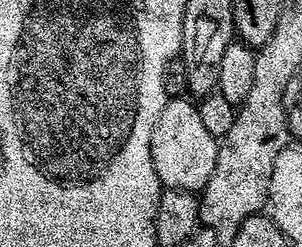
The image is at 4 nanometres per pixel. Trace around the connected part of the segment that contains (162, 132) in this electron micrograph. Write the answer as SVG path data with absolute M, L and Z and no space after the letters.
M166 99L151 134L151 162L155 162L155 174L161 185L200 193L211 178L211 170L215 170L218 143L218 137L212 136L207 126L203 126L203 118L199 118L197 104L192 99Z

